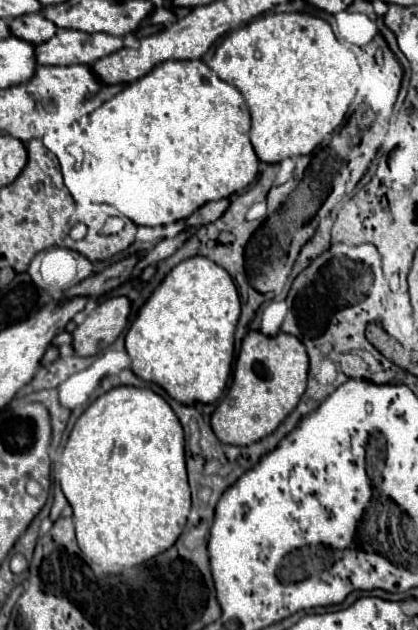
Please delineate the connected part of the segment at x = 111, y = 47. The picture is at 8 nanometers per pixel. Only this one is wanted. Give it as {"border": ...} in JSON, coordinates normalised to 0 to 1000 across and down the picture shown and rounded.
{"border":[[[139,48],[115,67],[81,73],[91,102],[220,102],[297,73],[292,60],[191,48]]]}

